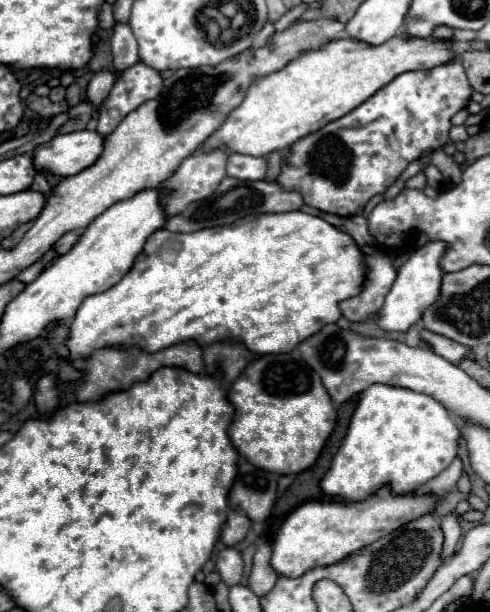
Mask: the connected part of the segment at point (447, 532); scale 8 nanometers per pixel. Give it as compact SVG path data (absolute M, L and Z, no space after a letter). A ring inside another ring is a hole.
M448 514L442 518L442 532L444 532L444 544L442 544L442 552L440 552L440 558L442 560L448 560L454 550L456 550L456 542L462 534L460 526L458 526L458 520L454 514Z

